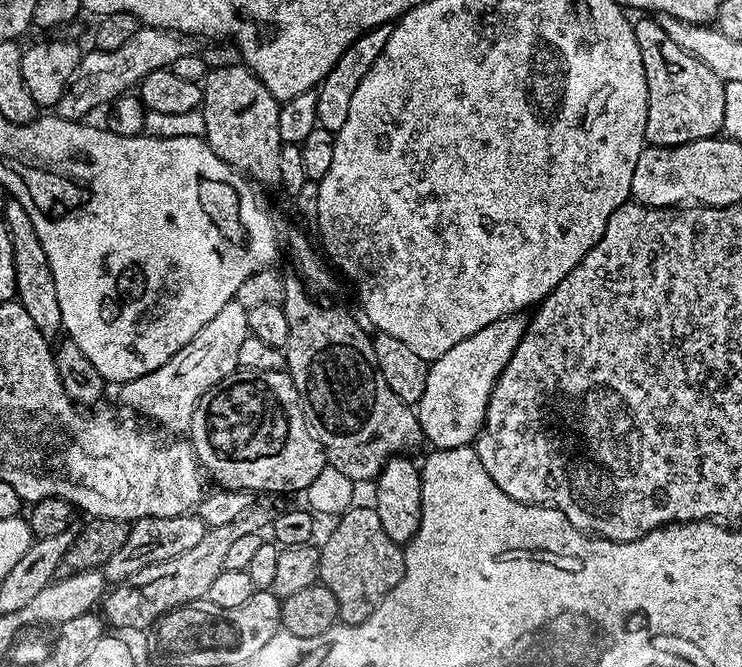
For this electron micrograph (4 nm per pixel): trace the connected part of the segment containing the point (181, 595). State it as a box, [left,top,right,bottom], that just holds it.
[102,506,273,630]

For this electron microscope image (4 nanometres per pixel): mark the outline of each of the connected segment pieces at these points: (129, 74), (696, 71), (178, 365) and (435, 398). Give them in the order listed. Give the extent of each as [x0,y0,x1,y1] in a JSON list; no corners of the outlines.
[[55,26,197,121],[634,18,726,148],[119,300,250,434],[414,315,525,449]]

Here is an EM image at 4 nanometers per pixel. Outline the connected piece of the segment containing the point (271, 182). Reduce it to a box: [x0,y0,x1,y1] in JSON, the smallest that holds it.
[202,63,282,189]

